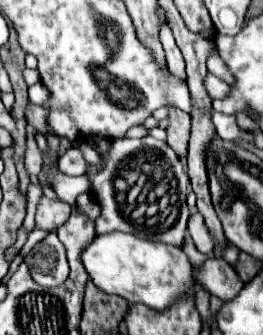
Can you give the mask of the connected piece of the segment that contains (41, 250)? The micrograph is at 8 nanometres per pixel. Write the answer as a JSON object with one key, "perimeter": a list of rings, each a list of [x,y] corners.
{"perimeter":[[[50,232],[42,242],[38,242],[24,256],[24,262],[30,268],[32,280],[42,286],[58,286],[68,278],[66,250],[56,232]]]}

